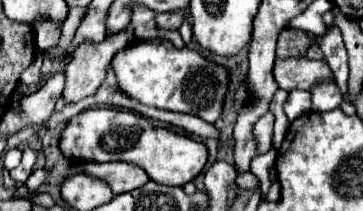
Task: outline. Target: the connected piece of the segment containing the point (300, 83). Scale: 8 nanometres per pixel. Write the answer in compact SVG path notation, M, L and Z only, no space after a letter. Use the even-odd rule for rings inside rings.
M277 59L273 67L275 81L281 89L313 89L319 81L333 81L333 73L327 61L303 59Z

